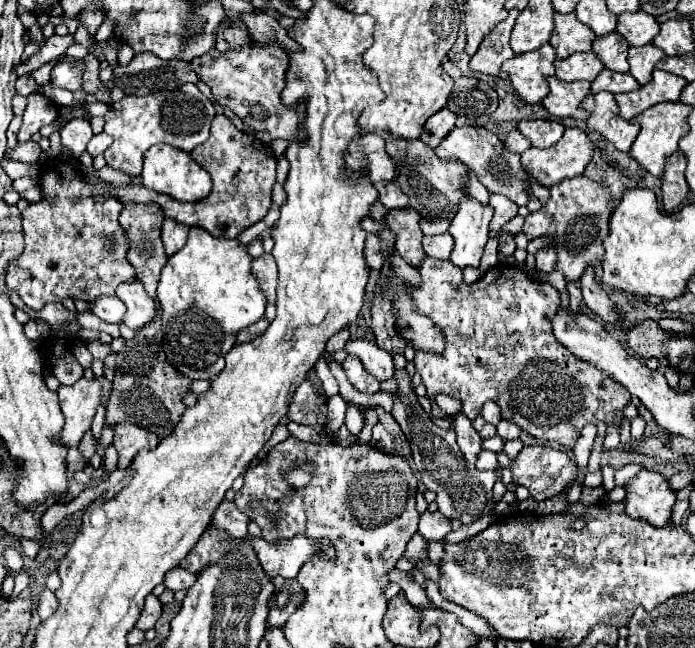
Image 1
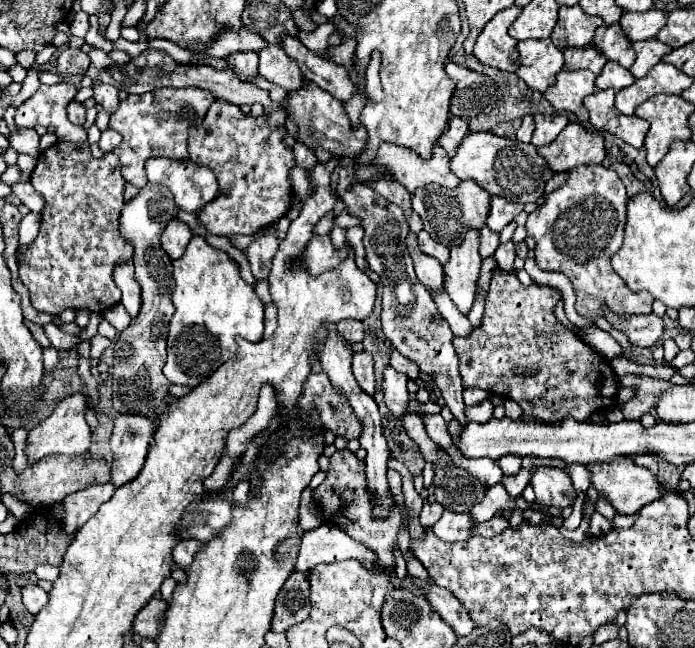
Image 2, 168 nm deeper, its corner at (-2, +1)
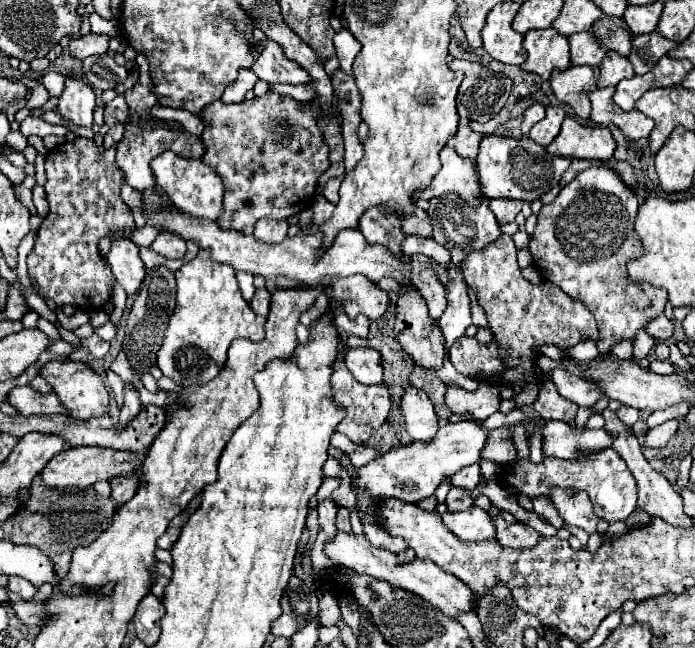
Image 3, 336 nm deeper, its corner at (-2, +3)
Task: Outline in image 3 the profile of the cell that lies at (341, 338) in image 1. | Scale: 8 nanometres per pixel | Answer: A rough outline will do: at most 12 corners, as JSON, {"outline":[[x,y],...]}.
{"outline":[[364,315],[348,319],[336,317],[336,325],[346,335],[366,337],[370,321]]}

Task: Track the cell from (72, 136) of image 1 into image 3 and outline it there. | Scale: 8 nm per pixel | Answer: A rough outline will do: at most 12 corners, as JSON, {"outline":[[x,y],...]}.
{"outline":[[68,77],[56,113],[92,127],[96,97],[90,85]]}

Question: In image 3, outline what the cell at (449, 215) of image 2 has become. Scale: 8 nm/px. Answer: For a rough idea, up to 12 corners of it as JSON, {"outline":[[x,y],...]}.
{"outline":[[480,197],[430,199],[432,237],[460,263],[500,237]]}

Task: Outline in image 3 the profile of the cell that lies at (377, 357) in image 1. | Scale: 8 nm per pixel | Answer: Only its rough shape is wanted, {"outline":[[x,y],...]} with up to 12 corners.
{"outline":[[408,385],[400,411],[406,431],[432,439],[438,417],[422,389]]}

